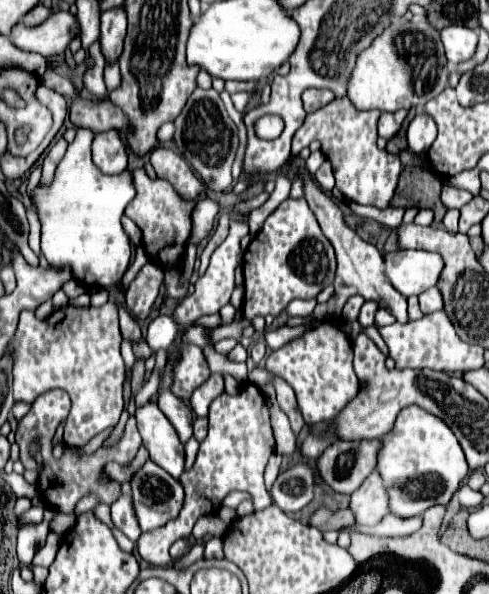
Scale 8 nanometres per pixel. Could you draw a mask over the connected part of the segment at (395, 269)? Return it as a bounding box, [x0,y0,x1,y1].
[384,250,442,298]

